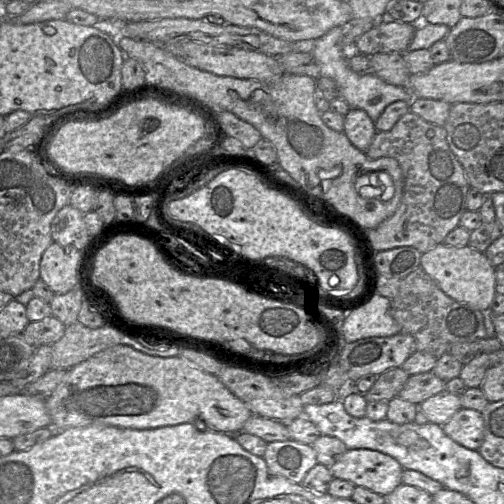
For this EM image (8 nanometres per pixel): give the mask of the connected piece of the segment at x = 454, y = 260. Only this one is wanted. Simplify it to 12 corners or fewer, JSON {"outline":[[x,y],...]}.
{"outline":[[442,243],[420,268],[450,298],[489,311],[495,268],[468,245]]}

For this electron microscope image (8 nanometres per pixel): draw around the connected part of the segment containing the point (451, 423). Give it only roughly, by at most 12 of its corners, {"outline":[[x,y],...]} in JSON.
{"outline":[[461,408],[442,428],[468,449],[483,442],[484,420]]}

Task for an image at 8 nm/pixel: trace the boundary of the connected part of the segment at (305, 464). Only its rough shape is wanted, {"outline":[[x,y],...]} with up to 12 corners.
{"outline":[[291,439],[267,443],[272,474],[301,484],[318,463],[311,445]]}

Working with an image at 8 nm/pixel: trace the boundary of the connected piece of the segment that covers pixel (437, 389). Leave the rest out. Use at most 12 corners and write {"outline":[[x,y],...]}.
{"outline":[[432,371],[410,375],[398,397],[419,405],[444,391]]}

